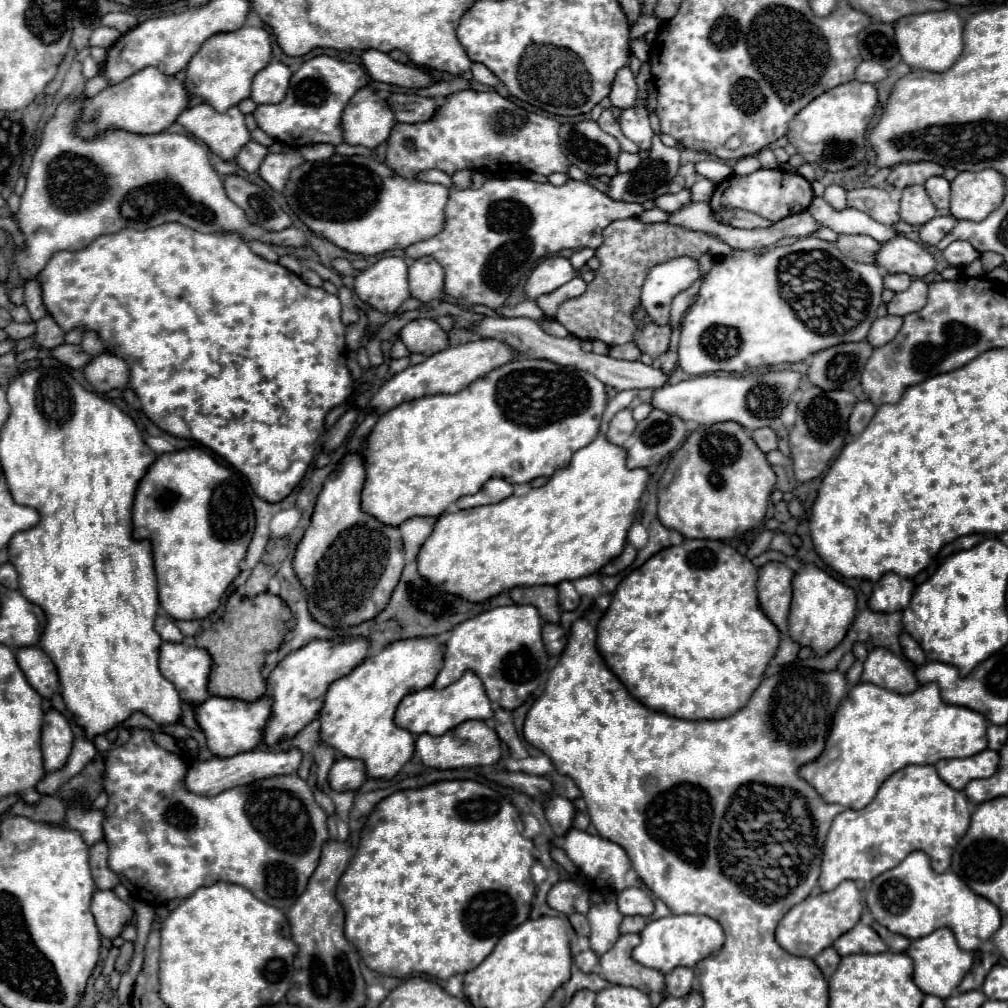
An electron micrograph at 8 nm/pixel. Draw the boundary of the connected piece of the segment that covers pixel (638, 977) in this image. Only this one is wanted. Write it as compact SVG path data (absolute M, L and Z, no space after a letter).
M621 934L619 940L599 956L599 976L611 984L633 986L643 992L663 990L665 976L659 970L647 968L631 958L633 948L639 944L639 934Z

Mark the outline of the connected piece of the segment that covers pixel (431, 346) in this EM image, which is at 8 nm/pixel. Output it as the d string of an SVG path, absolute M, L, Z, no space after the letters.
M417 318L405 324L399 332L401 342L407 346L409 352L421 352L431 356L439 350L447 348L447 332L439 328L439 324L431 318Z

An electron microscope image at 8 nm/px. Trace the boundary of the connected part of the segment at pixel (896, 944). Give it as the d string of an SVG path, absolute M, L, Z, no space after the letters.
M877 922L873 924L873 928L875 928L875 932L879 932L879 936L883 936L885 944L889 946L891 952L907 952L907 944L911 944L909 938L899 936L899 934L893 934L893 932L889 932L885 926L881 926Z

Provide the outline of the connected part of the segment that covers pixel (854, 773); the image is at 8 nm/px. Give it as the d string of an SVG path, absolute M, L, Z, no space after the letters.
M861 682L849 690L847 698L835 712L833 728L829 732L821 758L811 764L805 764L799 770L799 776L805 778L821 794L825 802L835 802L859 810L871 804L879 786L899 768L905 768L909 764L935 764L943 758L967 758L983 752L985 748L987 748L985 716L971 708L943 702L939 696L939 686L935 682L919 686L911 694L897 694L887 688L879 688L877 684Z

